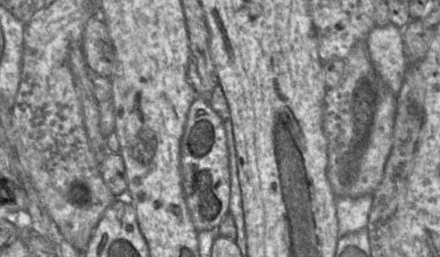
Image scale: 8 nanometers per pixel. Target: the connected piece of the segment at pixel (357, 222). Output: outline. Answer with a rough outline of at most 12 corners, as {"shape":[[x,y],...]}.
{"shape":[[373,195],[336,197],[339,237],[367,229]]}

